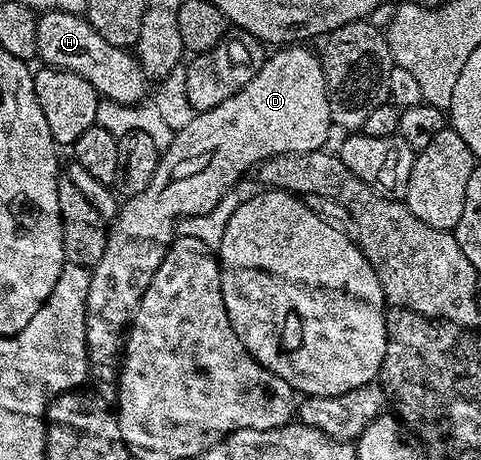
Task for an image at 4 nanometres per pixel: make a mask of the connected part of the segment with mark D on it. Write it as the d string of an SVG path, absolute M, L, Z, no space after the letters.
M284 45L265 58L262 69L234 97L226 97L222 105L209 111L193 114L192 120L172 136L170 145L163 148L160 164L146 189L137 195L129 195L121 202L120 211L111 220L106 237L106 253L102 261L91 268L90 293L86 293L86 345L91 382L96 382L95 394L105 401L118 395L118 360L124 350L126 332L136 314L138 305L158 273L158 265L168 252L168 246L176 235L176 225L191 215L204 215L220 204L222 197L237 186L244 174L275 155L293 155L318 151L325 146L328 134L334 131L330 101L326 89L326 77L320 64L320 56L308 45Z

